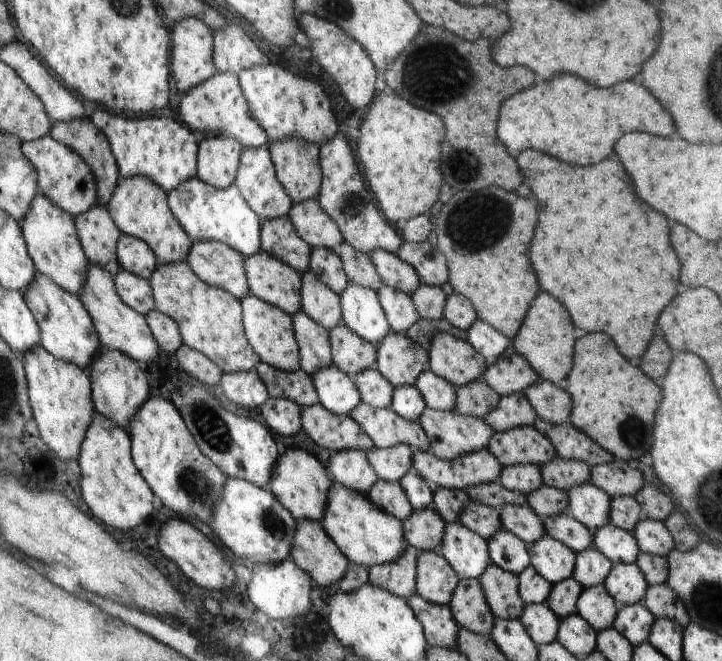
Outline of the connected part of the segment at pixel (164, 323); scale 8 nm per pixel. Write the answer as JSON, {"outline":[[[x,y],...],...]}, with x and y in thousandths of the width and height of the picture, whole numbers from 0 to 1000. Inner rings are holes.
{"outline":[[[212,467],[201,481],[205,496],[222,528],[233,534],[242,534],[252,523],[252,511],[238,481]]]}

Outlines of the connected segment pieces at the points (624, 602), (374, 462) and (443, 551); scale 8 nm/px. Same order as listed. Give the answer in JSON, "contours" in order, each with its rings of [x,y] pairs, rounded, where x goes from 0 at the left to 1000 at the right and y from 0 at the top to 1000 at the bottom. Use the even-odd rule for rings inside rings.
{"contours":[[[[880,852],[853,853],[835,884],[859,921],[891,911],[899,890],[886,859]]],[[[560,672],[532,679],[518,676],[507,687],[515,711],[532,729],[554,729],[572,707],[573,685]]],[[[636,790],[616,796],[607,837],[632,865],[636,877],[663,876],[680,852],[675,820]]]]}

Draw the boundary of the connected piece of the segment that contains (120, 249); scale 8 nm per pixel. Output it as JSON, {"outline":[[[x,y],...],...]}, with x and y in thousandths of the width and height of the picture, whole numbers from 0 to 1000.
{"outline":[[[168,354],[162,368],[161,386],[169,408],[206,425],[219,399],[216,387],[202,366]]]}

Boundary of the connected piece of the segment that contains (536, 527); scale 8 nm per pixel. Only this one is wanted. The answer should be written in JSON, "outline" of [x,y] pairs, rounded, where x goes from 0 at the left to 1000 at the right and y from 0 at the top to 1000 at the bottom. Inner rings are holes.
{"outline":[[[730,761],[723,766],[706,766],[706,762],[698,766],[693,785],[697,800],[712,808],[729,826],[742,823],[753,808],[758,808],[752,788]]]}

